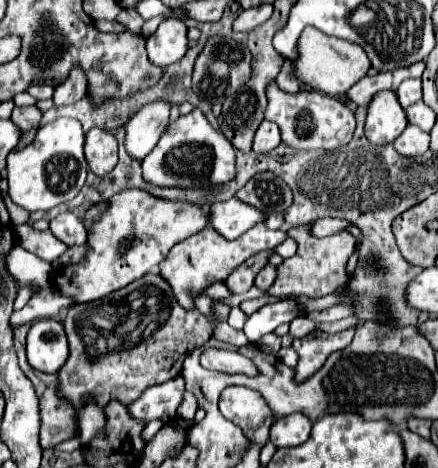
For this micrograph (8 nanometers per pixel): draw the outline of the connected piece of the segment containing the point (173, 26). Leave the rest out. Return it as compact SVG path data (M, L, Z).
M166 19L146 39L148 61L158 67L168 67L184 57L188 49L186 25L180 19Z

